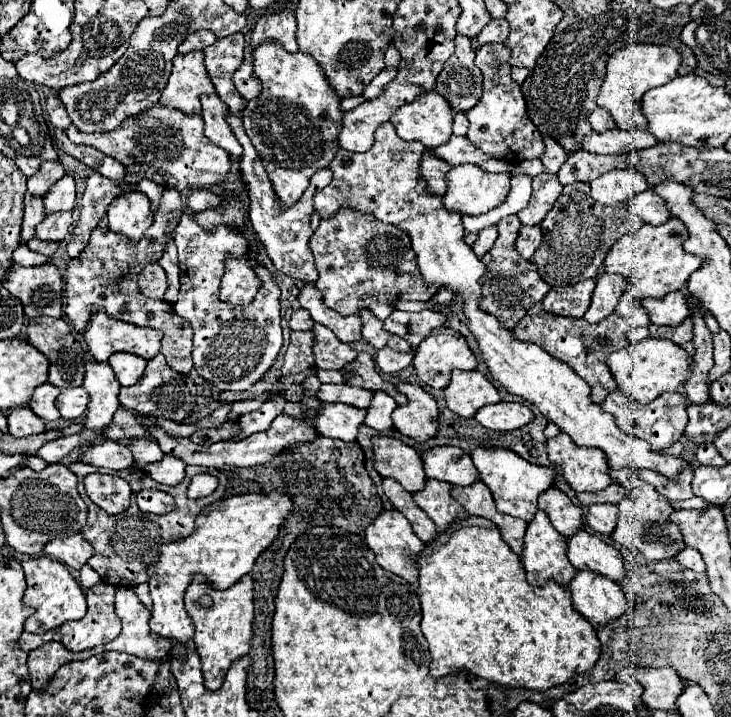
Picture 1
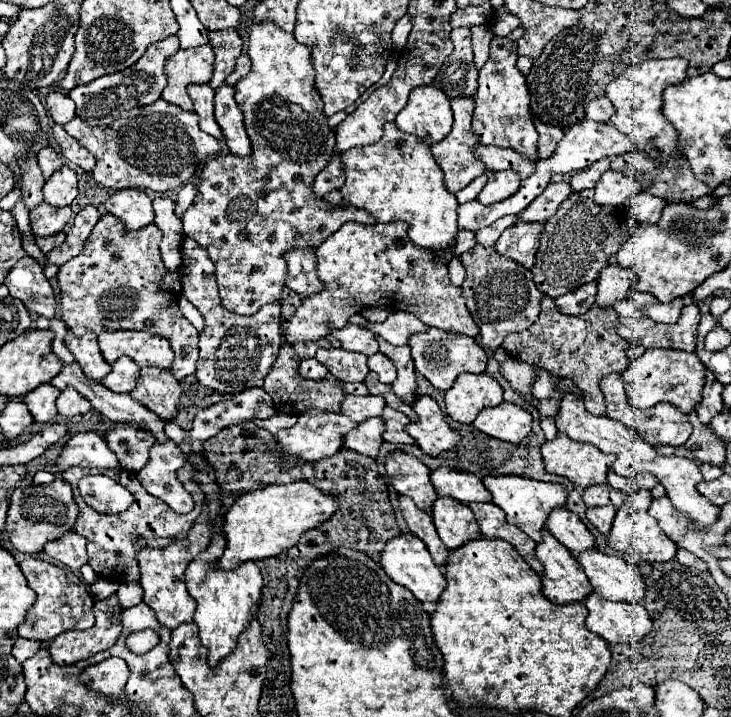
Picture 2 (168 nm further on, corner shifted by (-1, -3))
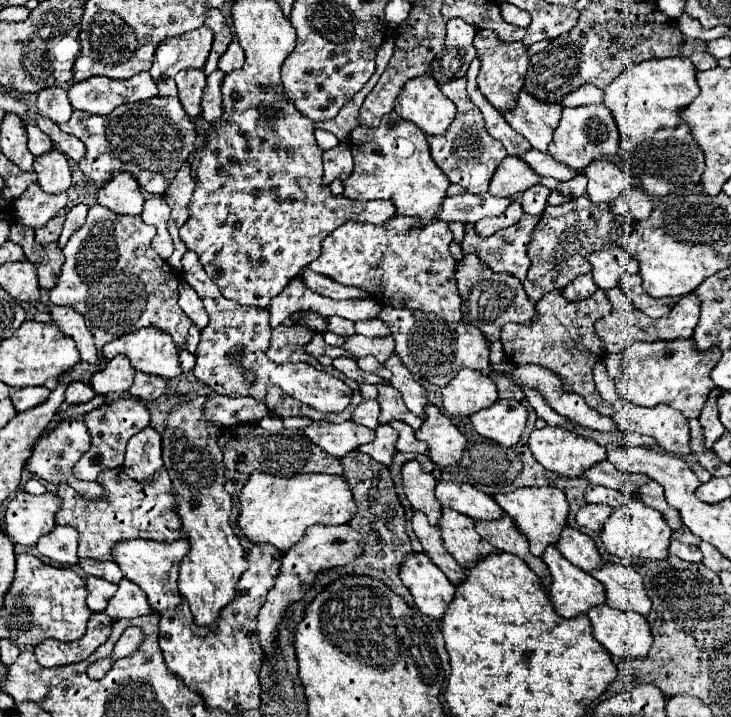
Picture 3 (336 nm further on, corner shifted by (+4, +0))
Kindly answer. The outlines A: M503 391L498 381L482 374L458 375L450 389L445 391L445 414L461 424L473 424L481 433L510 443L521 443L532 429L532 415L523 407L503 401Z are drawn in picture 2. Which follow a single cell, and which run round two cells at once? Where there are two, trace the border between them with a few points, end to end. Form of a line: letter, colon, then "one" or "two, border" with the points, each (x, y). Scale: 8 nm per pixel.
A: two, border (503, 402), (499, 402), (494, 406), (486, 406), (475, 417), (472, 421), (473, 423)

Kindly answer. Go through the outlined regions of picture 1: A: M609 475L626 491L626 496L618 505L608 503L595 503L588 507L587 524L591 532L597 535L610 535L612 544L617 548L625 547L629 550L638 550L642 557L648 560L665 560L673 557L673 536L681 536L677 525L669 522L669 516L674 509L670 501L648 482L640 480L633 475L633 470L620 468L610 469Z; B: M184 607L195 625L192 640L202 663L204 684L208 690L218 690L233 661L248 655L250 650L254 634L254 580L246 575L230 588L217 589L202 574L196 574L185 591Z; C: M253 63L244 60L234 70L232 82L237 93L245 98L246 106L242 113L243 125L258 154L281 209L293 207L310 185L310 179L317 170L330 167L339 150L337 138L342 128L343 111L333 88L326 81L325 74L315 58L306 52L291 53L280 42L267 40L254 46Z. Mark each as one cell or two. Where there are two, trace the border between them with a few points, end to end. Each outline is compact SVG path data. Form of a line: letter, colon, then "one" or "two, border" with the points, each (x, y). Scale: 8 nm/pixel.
A: two, border (618, 505), (616, 523), (610, 535)
B: one
C: two, border (252, 63), (252, 73), (260, 82), (261, 89), (255, 98), (246, 101)

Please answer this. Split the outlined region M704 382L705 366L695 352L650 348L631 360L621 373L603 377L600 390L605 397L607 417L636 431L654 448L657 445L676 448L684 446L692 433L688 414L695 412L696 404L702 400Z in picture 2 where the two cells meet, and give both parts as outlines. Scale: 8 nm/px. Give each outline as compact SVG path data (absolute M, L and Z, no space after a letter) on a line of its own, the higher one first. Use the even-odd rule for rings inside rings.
M665 348L646 349L643 355L633 359L621 372L621 379L628 402L638 409L649 409L657 403L675 405L684 414L695 412L696 404L702 400L705 382L705 366L695 352Z
M611 373L607 377L603 377L600 381L600 390L605 397L606 416L614 419L614 421L620 421L627 428L636 431L652 447L670 445L676 448L681 445L684 446L686 441L688 441L693 430L692 424L688 420L688 414L682 413L675 405L667 402L660 402L654 405L654 407L643 410L634 407L634 405L628 402L621 373Z

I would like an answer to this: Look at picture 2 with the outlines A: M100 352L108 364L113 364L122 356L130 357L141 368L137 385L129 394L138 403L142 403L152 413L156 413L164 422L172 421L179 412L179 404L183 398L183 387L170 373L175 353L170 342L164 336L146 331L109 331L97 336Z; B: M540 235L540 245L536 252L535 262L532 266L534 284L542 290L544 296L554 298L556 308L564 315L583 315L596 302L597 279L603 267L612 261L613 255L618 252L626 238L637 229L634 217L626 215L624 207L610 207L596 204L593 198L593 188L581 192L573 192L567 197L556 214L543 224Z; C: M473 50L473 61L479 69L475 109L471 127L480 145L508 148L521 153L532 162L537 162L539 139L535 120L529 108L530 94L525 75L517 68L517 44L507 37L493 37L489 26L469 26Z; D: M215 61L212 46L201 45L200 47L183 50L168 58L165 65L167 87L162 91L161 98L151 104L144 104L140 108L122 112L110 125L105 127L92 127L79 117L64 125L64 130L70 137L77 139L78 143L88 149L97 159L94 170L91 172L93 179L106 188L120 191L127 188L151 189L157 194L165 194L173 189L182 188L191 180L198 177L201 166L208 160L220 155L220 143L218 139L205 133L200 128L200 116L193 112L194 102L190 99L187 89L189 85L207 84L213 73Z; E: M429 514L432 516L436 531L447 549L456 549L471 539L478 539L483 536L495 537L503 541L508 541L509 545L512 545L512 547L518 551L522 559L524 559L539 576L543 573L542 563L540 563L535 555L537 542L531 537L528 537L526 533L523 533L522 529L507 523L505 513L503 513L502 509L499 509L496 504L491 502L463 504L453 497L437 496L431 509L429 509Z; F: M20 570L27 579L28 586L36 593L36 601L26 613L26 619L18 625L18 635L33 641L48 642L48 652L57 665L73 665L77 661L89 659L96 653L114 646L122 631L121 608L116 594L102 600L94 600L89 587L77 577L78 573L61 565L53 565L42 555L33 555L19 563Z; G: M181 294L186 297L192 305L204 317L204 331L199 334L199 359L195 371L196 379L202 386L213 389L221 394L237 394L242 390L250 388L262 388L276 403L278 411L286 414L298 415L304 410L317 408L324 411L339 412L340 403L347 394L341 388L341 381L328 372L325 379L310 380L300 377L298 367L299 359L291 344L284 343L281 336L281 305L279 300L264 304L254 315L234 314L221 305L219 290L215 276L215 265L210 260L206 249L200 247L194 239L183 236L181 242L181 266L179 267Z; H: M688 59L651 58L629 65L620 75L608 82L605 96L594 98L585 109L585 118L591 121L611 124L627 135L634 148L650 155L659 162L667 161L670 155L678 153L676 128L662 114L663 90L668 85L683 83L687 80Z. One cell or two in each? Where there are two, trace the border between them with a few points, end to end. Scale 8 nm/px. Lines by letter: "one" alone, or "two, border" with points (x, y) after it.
A: two, border (141, 368), (153, 365), (168, 370)
B: two, border (596, 282), (586, 282), (554, 298)
C: two, border (493, 37), (489, 43), (487, 59), (480, 69)
D: two, border (161, 98), (175, 106), (192, 111)
E: two, border (467, 504), (475, 520), (483, 535)
F: two, border (94, 600), (94, 622), (91, 626), (60, 632), (50, 641)
G: two, border (284, 343), (278, 350), (275, 361), (264, 377), (261, 387)
H: two, border (605, 95), (614, 110), (610, 118), (611, 123)

